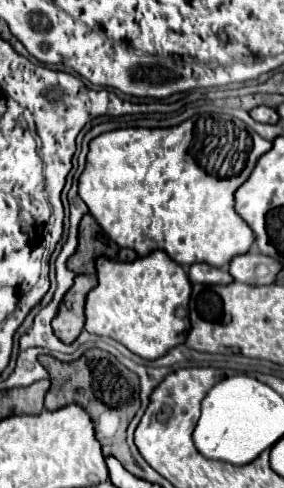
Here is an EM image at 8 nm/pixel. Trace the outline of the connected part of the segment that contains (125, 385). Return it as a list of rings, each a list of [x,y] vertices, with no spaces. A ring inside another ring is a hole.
[[[90,349],[86,351],[80,359],[72,361],[72,363],[62,363],[50,355],[40,355],[38,361],[50,371],[50,389],[46,393],[46,409],[48,411],[56,411],[60,407],[66,407],[70,403],[76,403],[76,405],[82,405],[88,415],[92,417],[94,421],[94,427],[96,427],[96,433],[98,433],[98,441],[102,443],[102,451],[104,455],[114,455],[120,463],[126,463],[130,461],[130,447],[126,443],[126,429],[128,429],[128,423],[132,421],[132,417],[136,415],[136,411],[140,409],[140,385],[138,385],[138,375],[132,373],[130,369],[126,369],[114,355],[102,351],[102,349]]]

